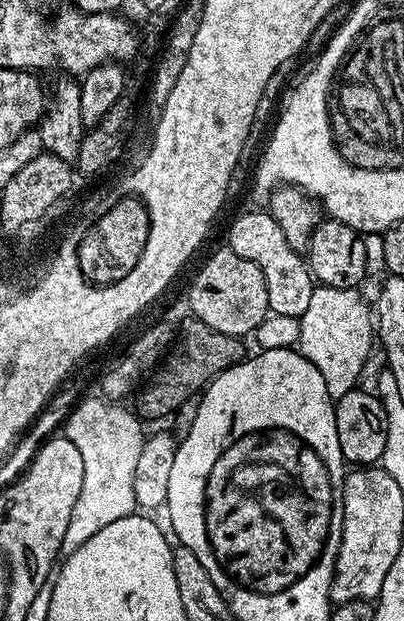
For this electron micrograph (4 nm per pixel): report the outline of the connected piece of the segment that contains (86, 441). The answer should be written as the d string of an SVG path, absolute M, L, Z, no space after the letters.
M101 396L96 397L82 397L63 423L64 437L69 438L71 444L79 448L79 456L83 456L83 488L79 488L79 500L71 511L71 520L67 523L67 532L63 535L61 545L61 554L65 556L75 552L75 548L79 548L87 540L91 540L91 536L95 536L99 528L107 528L107 524L115 524L115 520L123 520L138 509L133 477L135 460L139 460L143 441L142 419L132 409L124 410L121 404L114 404Z

